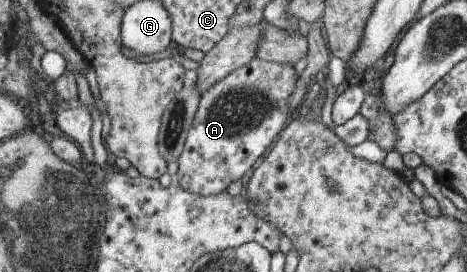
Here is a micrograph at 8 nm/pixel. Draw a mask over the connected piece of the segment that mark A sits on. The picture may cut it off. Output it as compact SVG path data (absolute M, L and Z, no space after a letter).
M256 57L201 95L184 152L178 159L180 186L194 194L217 195L253 169L295 114L289 107L289 97L297 87L297 77L293 64L266 62Z

